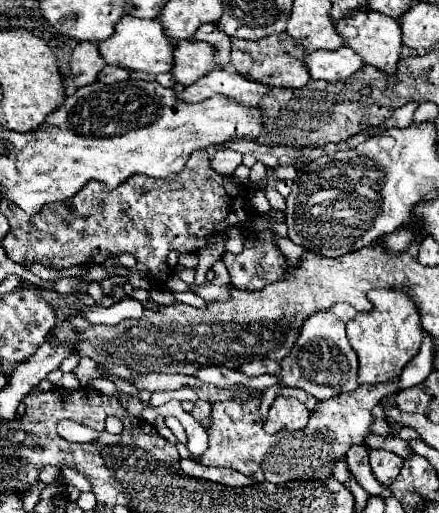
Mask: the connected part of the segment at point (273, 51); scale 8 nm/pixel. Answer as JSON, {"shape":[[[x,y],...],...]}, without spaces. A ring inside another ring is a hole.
{"shape":[[[275,33],[259,41],[233,39],[231,65],[237,73],[271,87],[303,87],[311,79],[305,65],[305,55],[307,51],[303,49],[303,45],[299,45],[297,39],[291,39],[287,33]]]}

